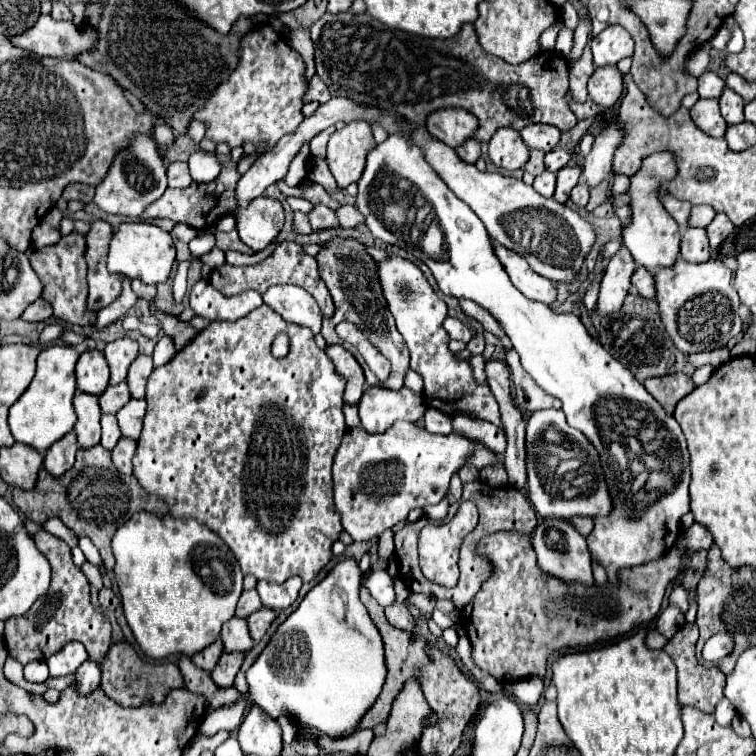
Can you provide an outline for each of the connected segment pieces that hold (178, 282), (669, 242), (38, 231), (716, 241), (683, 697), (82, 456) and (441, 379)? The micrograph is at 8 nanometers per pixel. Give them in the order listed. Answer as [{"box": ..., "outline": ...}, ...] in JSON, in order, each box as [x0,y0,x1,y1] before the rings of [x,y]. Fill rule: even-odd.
[{"box":[173,262,187,302],"outline":[[[179,262],[177,264],[177,274],[173,278],[173,290],[175,290],[175,300],[181,302],[187,290],[187,262]]]},{"box":[623,152,681,270],"outline":[[[657,152],[649,158],[643,160],[641,170],[631,178],[631,208],[633,208],[633,222],[623,230],[623,244],[629,248],[631,256],[635,262],[647,270],[653,268],[671,268],[679,256],[679,242],[681,234],[677,228],[677,222],[665,212],[665,208],[659,202],[659,192],[661,192],[661,182],[671,180],[677,174],[675,158],[673,154],[667,152]]]},{"box":[31,222,61,248],"outline":[[[39,222],[39,224],[33,228],[31,238],[33,238],[33,246],[35,246],[35,248],[45,248],[45,246],[53,246],[53,244],[61,238],[61,234],[59,234],[59,230],[53,228],[51,224]]]},{"box":[705,214,735,250],"outline":[[[715,214],[713,222],[709,226],[705,226],[707,238],[709,238],[709,246],[715,250],[729,234],[732,234],[735,226],[733,222],[725,216],[725,214]]]},{"box":[663,624,726,712],"outline":[[[685,624],[671,640],[669,644],[663,648],[671,660],[677,666],[677,690],[679,690],[679,704],[681,706],[693,706],[699,708],[703,712],[713,712],[717,702],[724,697],[724,688],[726,685],[726,675],[717,670],[717,668],[705,668],[697,662],[695,658],[695,644],[697,644],[699,632],[695,624]]]},{"box":[13,444,169,570],"outline":[[[101,444],[79,450],[77,462],[71,470],[67,470],[63,476],[55,478],[45,468],[39,470],[39,480],[33,490],[21,490],[13,488],[13,504],[33,522],[43,524],[47,518],[59,518],[67,528],[71,528],[79,538],[87,536],[91,542],[99,548],[103,564],[107,570],[113,570],[115,558],[111,552],[111,538],[117,530],[117,526],[123,526],[133,514],[137,512],[155,512],[159,516],[169,514],[167,504],[147,494],[135,476],[121,474],[113,462],[111,452],[105,450]]]},{"box":[377,254,503,430],"outline":[[[389,254],[387,260],[377,262],[377,276],[381,282],[381,288],[385,290],[385,300],[387,308],[395,318],[397,330],[405,338],[405,344],[411,352],[411,370],[421,374],[423,378],[423,398],[429,408],[435,408],[443,412],[445,416],[455,416],[463,414],[473,420],[485,420],[495,424],[497,428],[503,430],[501,426],[501,416],[499,416],[499,406],[489,390],[489,386],[479,384],[473,378],[473,368],[469,360],[455,358],[447,344],[449,336],[441,328],[443,320],[447,318],[447,304],[435,294],[419,266],[413,262]]]}]

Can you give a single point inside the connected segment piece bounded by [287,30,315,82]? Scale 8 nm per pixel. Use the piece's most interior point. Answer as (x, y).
(298, 40)

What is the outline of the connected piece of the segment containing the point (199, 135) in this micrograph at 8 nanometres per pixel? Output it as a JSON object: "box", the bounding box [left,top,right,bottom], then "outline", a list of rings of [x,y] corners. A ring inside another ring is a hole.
{"box":[187,120,207,142],"outline":[[[193,120],[191,122],[191,128],[187,130],[187,136],[189,138],[193,138],[193,142],[201,142],[203,138],[205,138],[205,130],[207,130],[207,126],[203,124],[203,122],[199,122],[199,120]]]}

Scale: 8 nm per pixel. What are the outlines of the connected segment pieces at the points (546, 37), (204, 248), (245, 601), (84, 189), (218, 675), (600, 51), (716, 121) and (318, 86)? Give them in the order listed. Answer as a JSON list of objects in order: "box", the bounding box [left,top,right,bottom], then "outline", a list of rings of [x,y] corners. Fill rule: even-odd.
[{"box":[541,22,563,52],"outline":[[[555,22],[553,26],[549,26],[543,34],[541,34],[541,48],[543,52],[551,52],[553,46],[555,46],[555,38],[557,38],[557,32],[563,28],[563,22]]]},{"box":[189,230,215,254],"outline":[[[213,230],[199,232],[199,234],[189,242],[191,254],[207,254],[213,246],[215,246],[215,234],[213,234]]]},{"box":[237,590,261,618],"outline":[[[243,590],[241,598],[239,598],[239,604],[237,604],[237,616],[239,618],[249,618],[259,608],[261,608],[261,598],[259,598],[257,590]]]},{"box":[63,184,95,204],"outline":[[[69,184],[63,192],[63,198],[67,200],[81,200],[85,204],[93,202],[93,196],[95,196],[95,188],[93,186],[87,186],[87,184]]]},{"box":[211,652,243,688],"outline":[[[223,652],[219,662],[217,662],[217,666],[211,672],[213,682],[217,686],[223,686],[223,688],[233,686],[235,674],[239,672],[241,664],[243,664],[243,654],[241,652]]]},{"box":[591,26,633,66],"outline":[[[609,26],[591,42],[595,66],[615,66],[619,60],[633,54],[633,40],[623,26]]]},{"box":[691,100,727,138],"outline":[[[699,100],[691,108],[691,118],[697,124],[697,128],[701,128],[705,134],[723,138],[727,124],[719,114],[719,102],[717,100]]]},{"box":[303,78,331,104],"outline":[[[313,78],[309,90],[305,92],[305,102],[303,104],[307,104],[307,102],[319,102],[319,104],[323,104],[329,98],[331,98],[331,94],[329,94],[327,86],[321,82],[321,78]]]}]

